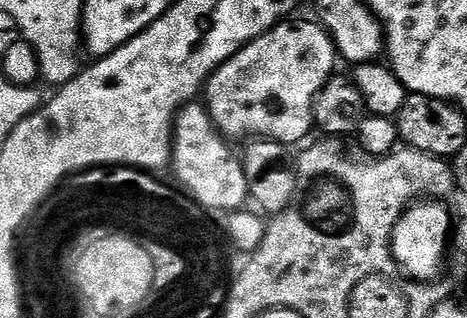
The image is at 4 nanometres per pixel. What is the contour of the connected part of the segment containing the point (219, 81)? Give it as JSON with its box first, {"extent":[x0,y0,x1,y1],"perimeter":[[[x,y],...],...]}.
{"extent":[202,19,338,147],"perimeter":[[[285,19],[271,29],[270,32],[264,33],[258,39],[254,39],[249,43],[245,49],[239,49],[230,60],[219,65],[208,78],[206,88],[203,90],[202,97],[208,107],[208,114],[216,129],[229,142],[237,143],[236,141],[244,141],[243,143],[251,142],[253,139],[263,139],[265,141],[279,141],[280,144],[289,147],[295,147],[304,136],[307,135],[311,129],[314,129],[314,110],[316,108],[316,96],[322,91],[322,87],[326,87],[326,83],[334,75],[332,69],[338,62],[338,54],[336,45],[332,42],[332,37],[326,32],[323,25],[317,23],[315,20],[296,21],[297,19]]]}

